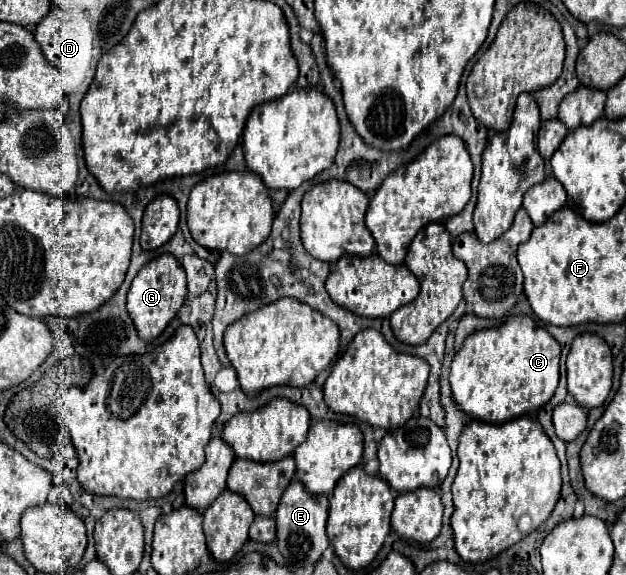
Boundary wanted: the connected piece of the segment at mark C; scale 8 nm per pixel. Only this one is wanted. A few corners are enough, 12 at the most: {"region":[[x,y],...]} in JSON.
{"region":[[529,316],[467,336],[451,396],[503,424],[559,386],[559,342]]}

